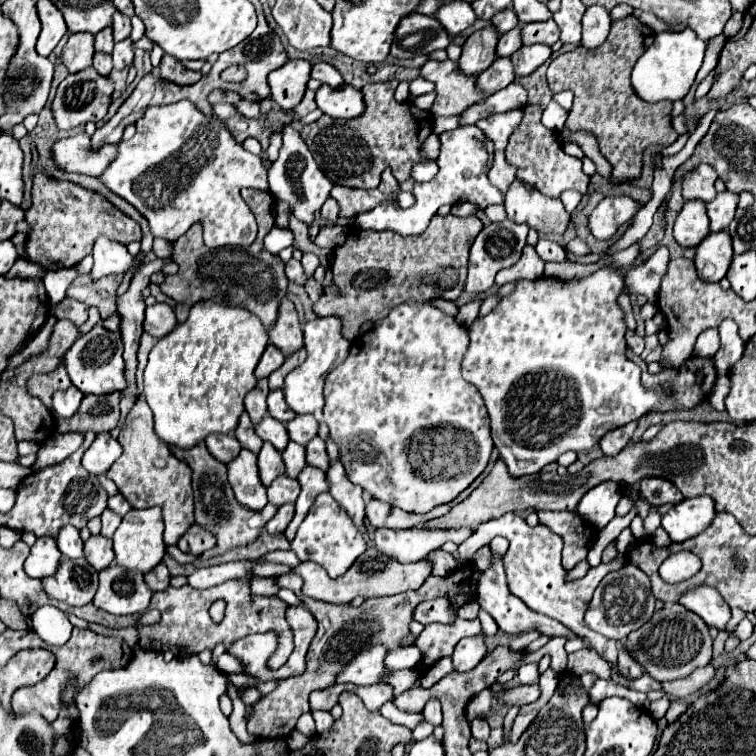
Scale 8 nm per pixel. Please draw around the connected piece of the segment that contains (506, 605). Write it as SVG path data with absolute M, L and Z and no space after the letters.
M494 538L490 542L490 548L492 548L492 554L496 556L494 564L482 574L480 578L480 584L478 584L478 604L482 610L486 610L494 620L496 624L500 626L502 632L508 632L508 634L522 634L522 632L528 632L528 630L540 630L542 634L546 636L566 636L566 638L578 638L570 628L566 628L564 624L560 624L558 620L552 620L548 616L542 616L530 608L526 608L526 604L514 596L510 590L508 590L508 584L506 584L506 574L504 574L504 568L502 568L502 556L508 548L508 540L506 538Z

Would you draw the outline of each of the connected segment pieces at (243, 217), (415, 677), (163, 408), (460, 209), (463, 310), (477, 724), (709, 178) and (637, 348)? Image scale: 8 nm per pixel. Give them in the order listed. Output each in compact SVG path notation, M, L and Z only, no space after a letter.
M180 100L180 102L174 102L174 104L168 104L168 106L150 106L146 110L146 114L136 122L136 136L128 142L120 142L118 144L118 156L116 160L110 164L110 168L106 168L106 172L100 176L100 180L106 182L106 186L116 192L118 196L122 196L124 200L128 200L132 206L136 206L136 210L140 214L144 214L150 222L150 230L156 238L166 238L166 240L178 240L178 236L186 234L186 230L194 224L194 222L202 222L204 224L204 242L206 246L210 248L224 248L224 246L242 246L242 248L248 248L254 240L256 240L256 232L258 232L258 224L256 224L256 218L254 214L250 212L250 208L246 206L246 202L242 200L240 196L240 190L242 188L258 188L258 190L268 190L268 180L266 180L266 168L262 166L262 158L260 156L254 156L250 152L246 152L232 136L230 132L226 130L224 122L218 118L218 116L204 116L190 100Z
M403 669L384 676L384 682L393 687L394 696L420 685L421 674L415 669Z
M212 300L194 304L188 320L156 342L144 370L142 394L154 412L156 434L176 448L194 448L204 442L208 434L232 434L238 426L240 414L244 412L244 396L256 386L254 368L266 348L266 342L266 328L254 314L242 308L216 304Z
M460 202L452 206L450 213L455 216L466 217L472 214L476 214L478 207L475 204L469 202Z
M472 300L472 302L464 304L464 306L460 306L460 310L458 310L458 314L456 314L456 322L468 328L468 326L476 320L478 310L480 310L480 300Z
M474 720L474 722L472 722L472 736L478 738L478 740L488 740L488 736L490 736L490 726L488 726L488 722L486 722L486 720L484 720L484 722Z
M700 164L692 172L686 174L686 180L682 180L682 196L684 200L702 200L710 202L716 198L714 182L716 182L716 172L708 164Z
M628 330L628 332L626 332L626 342L628 342L628 346L632 348L634 354L642 354L644 350L644 338L642 338L642 336L638 336L636 332Z

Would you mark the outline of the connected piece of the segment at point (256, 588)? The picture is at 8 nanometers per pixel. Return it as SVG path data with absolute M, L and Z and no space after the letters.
M268 576L268 578L258 578L254 584L250 584L250 594L252 596L276 596L280 586L278 586L278 576Z

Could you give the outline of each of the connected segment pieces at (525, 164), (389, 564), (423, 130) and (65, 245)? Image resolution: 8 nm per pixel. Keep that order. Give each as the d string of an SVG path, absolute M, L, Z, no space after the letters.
M526 106L522 124L516 128L514 136L510 136L510 142L506 146L506 160L516 166L516 178L534 186L544 196L560 198L564 190L576 190L580 194L586 194L590 178L582 172L580 158L568 156L562 150L562 144L558 140L558 134L552 132L542 124L542 108L540 106Z
M372 546L356 558L356 562L348 568L346 574L342 574L338 578L330 578L326 574L326 570L322 570L322 566L318 566L314 562L300 562L298 566L292 568L292 574L302 576L302 580L304 580L304 584L302 584L304 596L322 600L322 602L332 602L332 604L346 604L346 602L354 600L356 596L374 598L374 596L388 596L388 594L400 594L406 590L414 590L414 588L422 586L422 582L430 576L430 572L432 572L432 568L426 560L420 560L414 564L400 564L400 562L388 558L386 554L378 552Z
M398 80L366 84L366 88L362 88L366 100L366 112L362 116L354 120L334 120L330 116L322 116L300 130L302 140L316 158L316 164L332 182L354 188L376 188L386 166L392 166L394 178L404 182L410 178L414 164L428 162L422 152L422 144L432 134L432 114L410 102L396 102L396 86Z
M44 172L34 176L32 206L26 212L26 222L30 224L30 234L24 248L26 258L48 270L76 266L84 256L92 252L92 246L100 236L118 240L122 244L130 244L142 238L140 224L128 218L102 194L68 180L56 180Z

